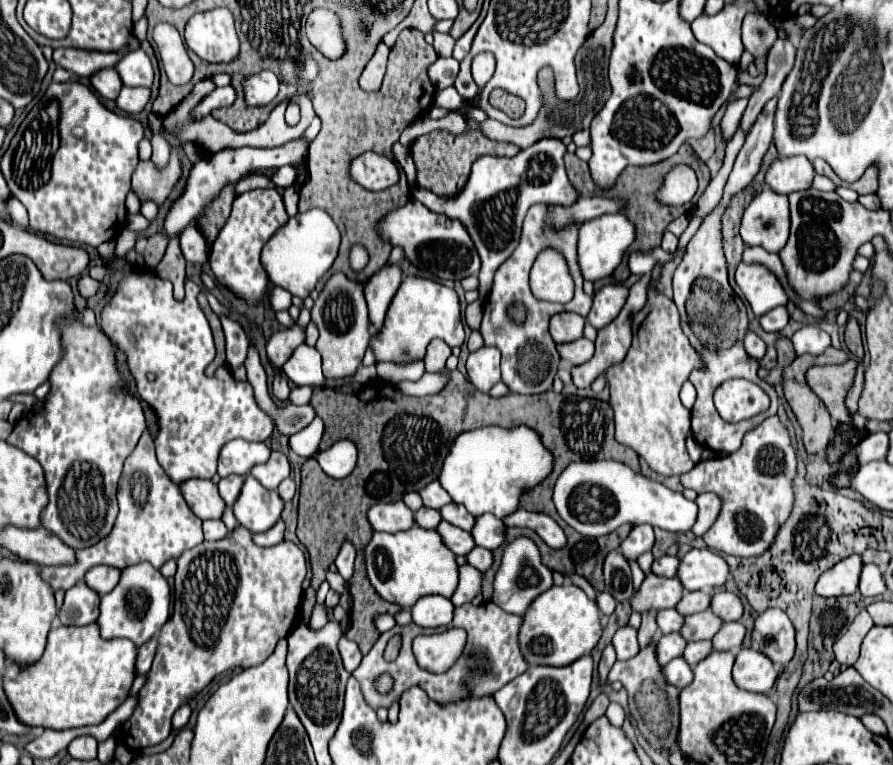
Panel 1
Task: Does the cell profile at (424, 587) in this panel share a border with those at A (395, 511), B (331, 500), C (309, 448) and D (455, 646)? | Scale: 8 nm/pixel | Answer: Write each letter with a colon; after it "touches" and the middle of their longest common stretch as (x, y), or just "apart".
A: touches (394, 532)
B: touches (368, 578)
C: apart
D: apart

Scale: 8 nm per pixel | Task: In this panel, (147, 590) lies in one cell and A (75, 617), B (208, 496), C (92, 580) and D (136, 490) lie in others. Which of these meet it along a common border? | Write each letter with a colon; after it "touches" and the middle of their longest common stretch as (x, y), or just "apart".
A: touches (97, 608)
B: apart
C: touches (114, 585)
D: touches (141, 562)

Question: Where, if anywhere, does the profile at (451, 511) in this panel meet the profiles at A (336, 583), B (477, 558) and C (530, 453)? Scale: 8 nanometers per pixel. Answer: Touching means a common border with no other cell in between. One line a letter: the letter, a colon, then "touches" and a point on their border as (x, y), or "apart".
A: apart
B: apart
C: touches (464, 507)

